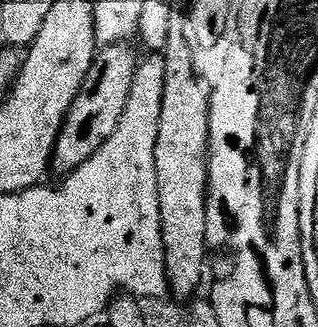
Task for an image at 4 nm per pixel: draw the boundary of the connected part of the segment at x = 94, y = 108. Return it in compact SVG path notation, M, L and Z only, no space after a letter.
M109 44L96 55L93 67L89 70L91 80L86 81L85 85L81 87L81 91L77 93L77 98L69 109L64 124L61 125L61 135L57 138L57 147L53 150L51 166L54 171L58 170L58 175L64 176L80 168L87 159L95 156L95 152L107 141L111 132L115 132L115 128L119 124L119 116L123 116L123 108L127 108L127 96L131 91L132 76L129 74L129 58L133 54L134 51L128 45Z

